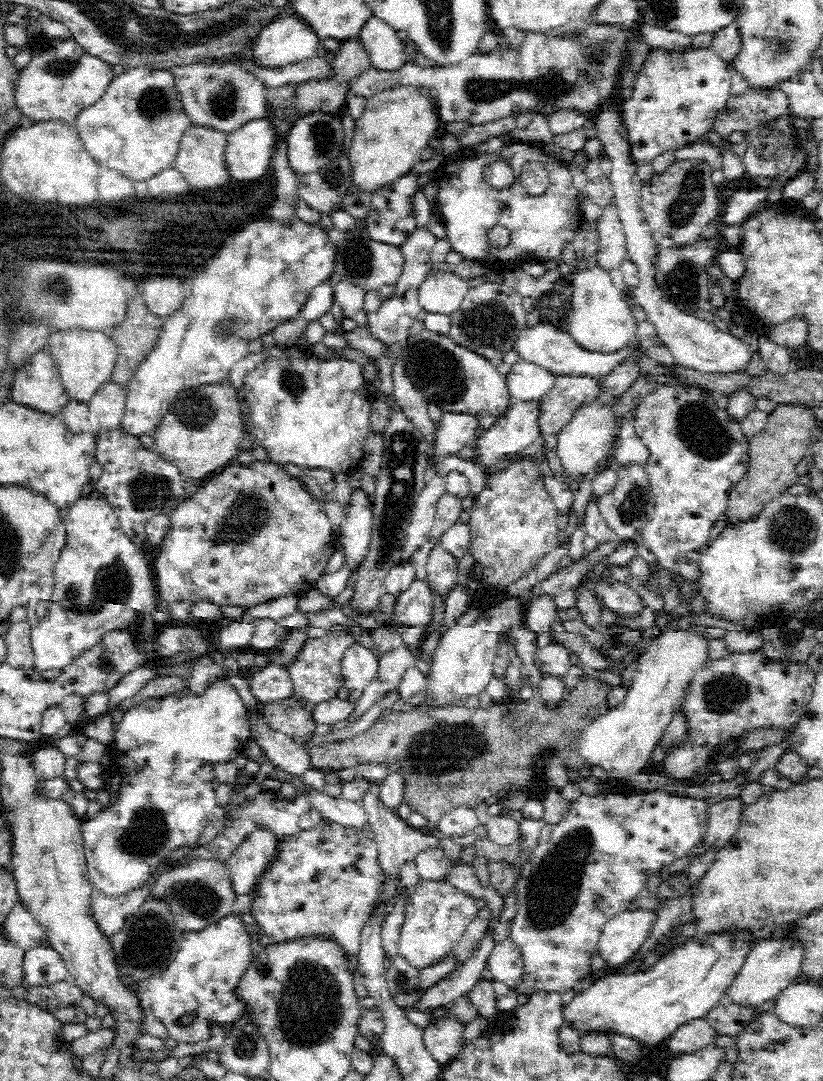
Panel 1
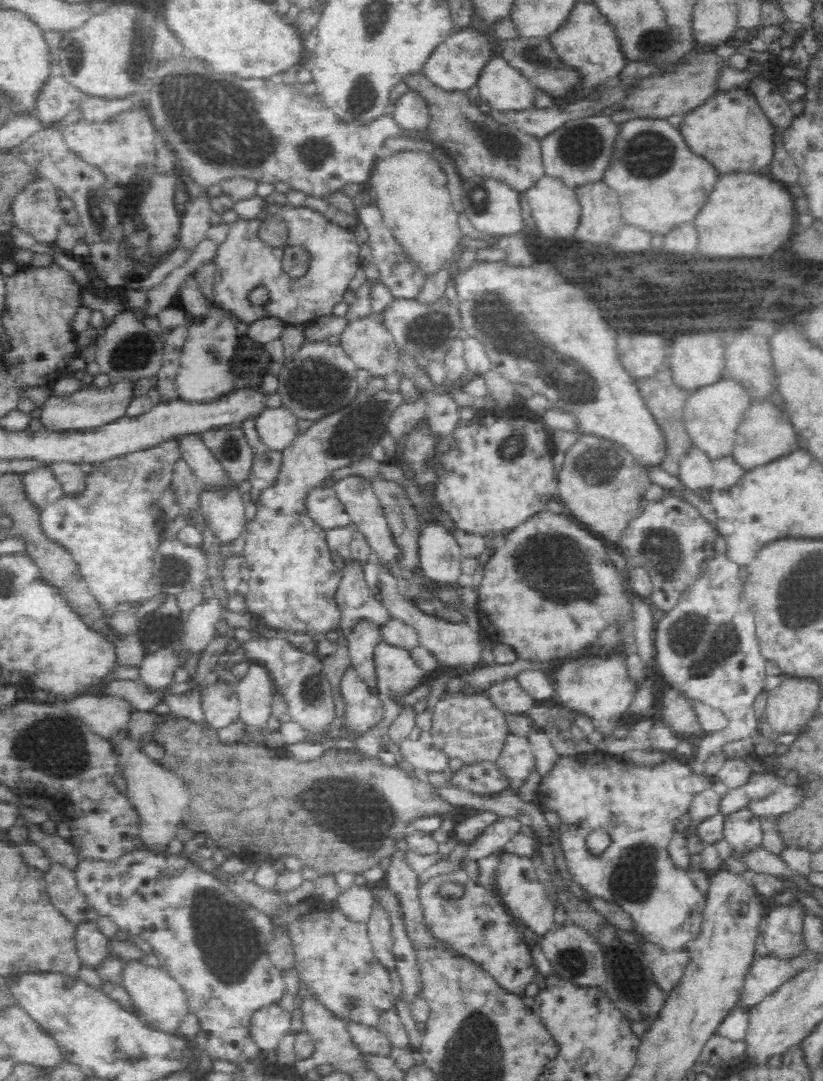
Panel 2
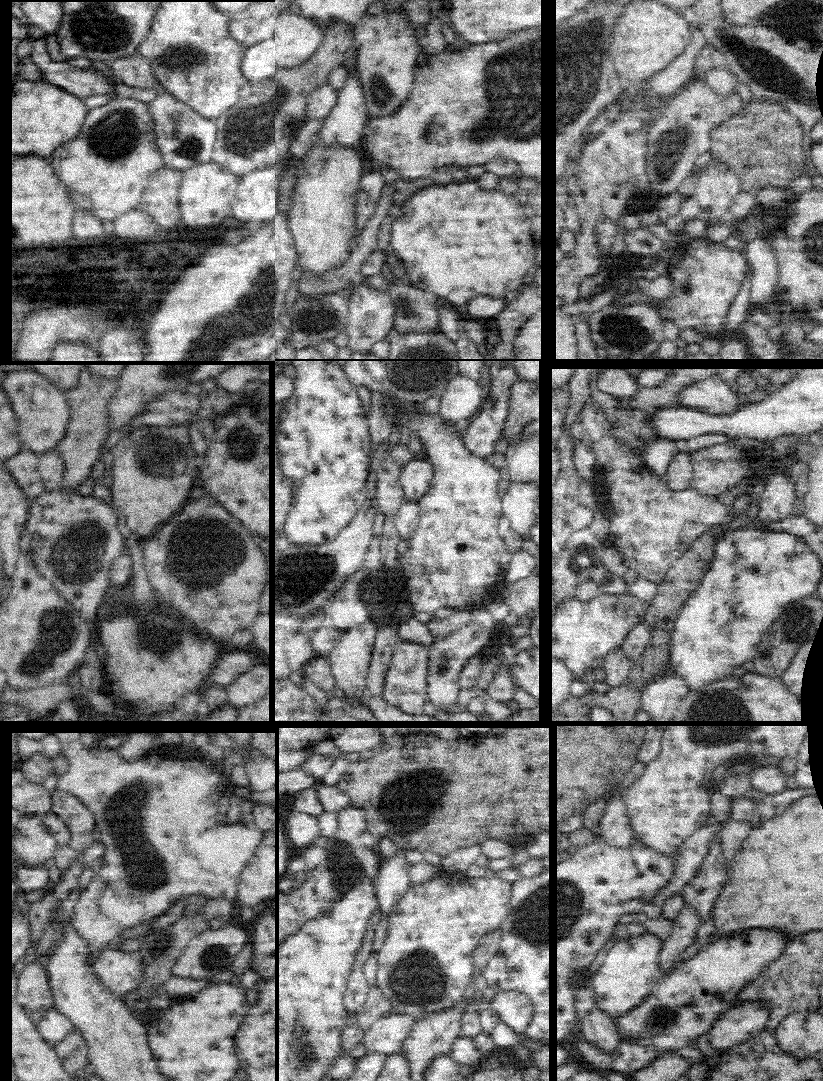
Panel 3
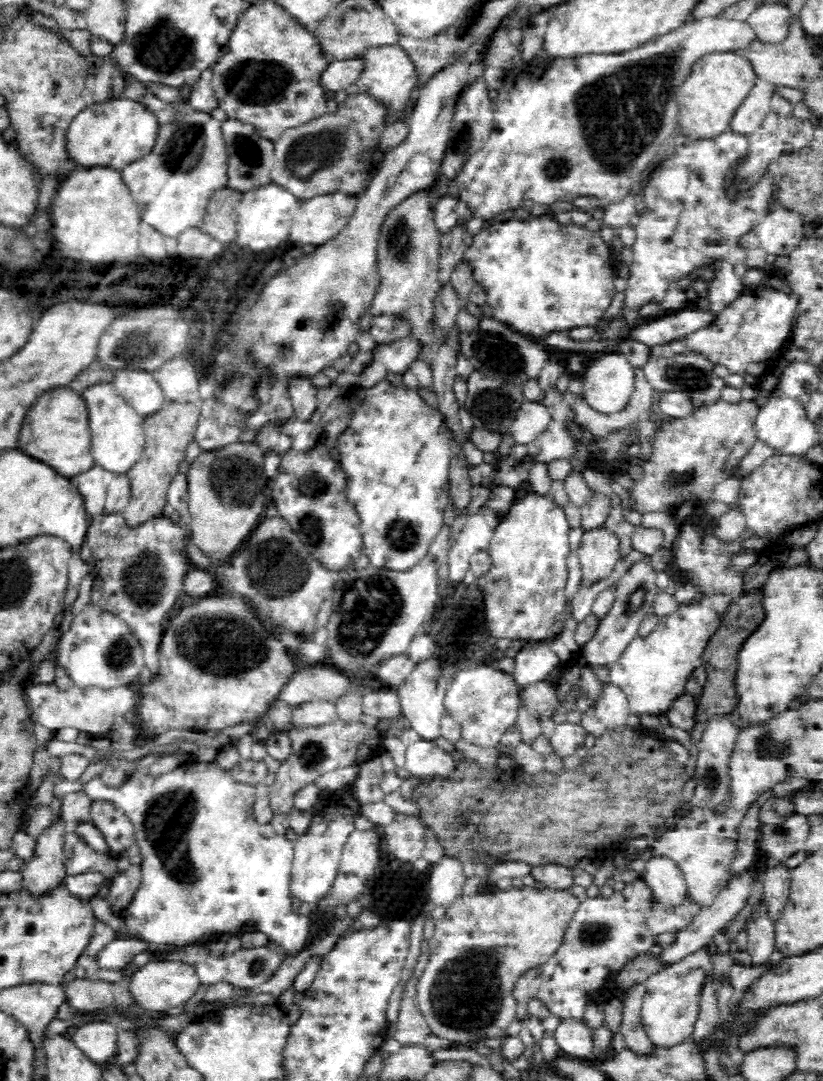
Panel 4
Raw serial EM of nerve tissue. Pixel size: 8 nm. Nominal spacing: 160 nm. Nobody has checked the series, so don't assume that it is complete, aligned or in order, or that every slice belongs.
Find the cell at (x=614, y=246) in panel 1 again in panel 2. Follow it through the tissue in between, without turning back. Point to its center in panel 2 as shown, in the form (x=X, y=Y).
(x=222, y=127)

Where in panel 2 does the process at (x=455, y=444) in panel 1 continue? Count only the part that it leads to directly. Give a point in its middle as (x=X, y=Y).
(x=356, y=494)

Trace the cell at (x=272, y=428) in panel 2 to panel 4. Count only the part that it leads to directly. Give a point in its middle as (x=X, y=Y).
(x=533, y=419)

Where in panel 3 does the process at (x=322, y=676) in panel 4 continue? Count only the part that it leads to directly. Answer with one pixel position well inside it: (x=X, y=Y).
(x=227, y=667)

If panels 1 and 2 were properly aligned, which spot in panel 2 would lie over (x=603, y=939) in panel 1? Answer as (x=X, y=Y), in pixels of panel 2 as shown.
(x=180, y=993)

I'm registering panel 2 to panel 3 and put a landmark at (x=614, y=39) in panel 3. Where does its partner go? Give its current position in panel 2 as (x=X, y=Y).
(x=139, y=72)

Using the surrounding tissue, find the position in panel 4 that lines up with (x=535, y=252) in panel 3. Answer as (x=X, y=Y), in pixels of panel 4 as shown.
(x=613, y=283)

